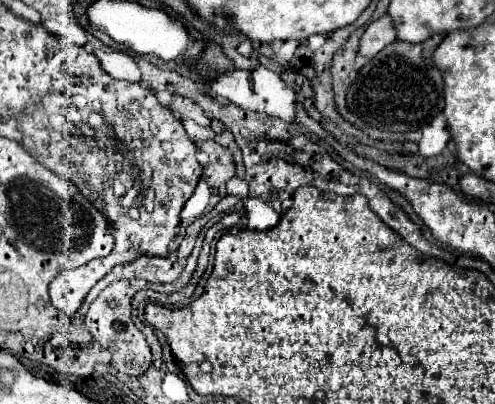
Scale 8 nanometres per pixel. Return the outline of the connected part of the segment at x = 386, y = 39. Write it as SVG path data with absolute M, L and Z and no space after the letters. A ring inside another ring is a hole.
M384 14L382 18L378 18L376 22L372 22L362 38L360 38L360 46L358 46L358 56L376 56L382 48L386 48L388 44L392 44L396 40L396 30L392 26L392 20Z

